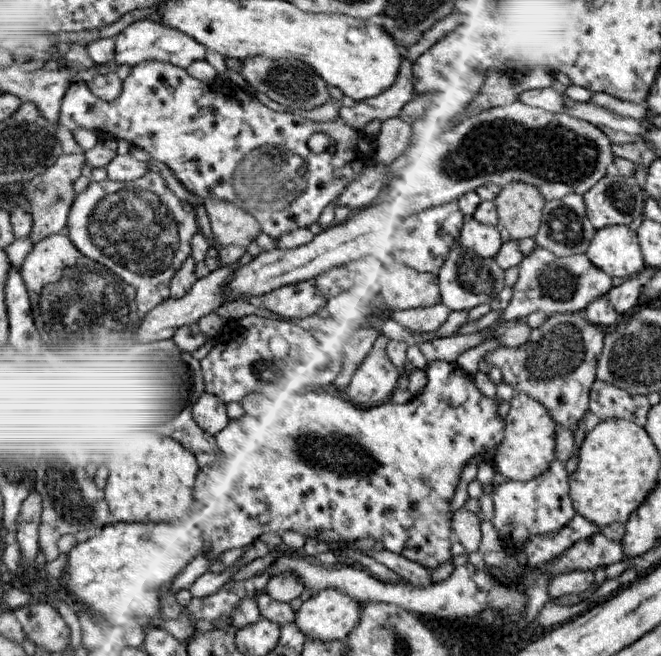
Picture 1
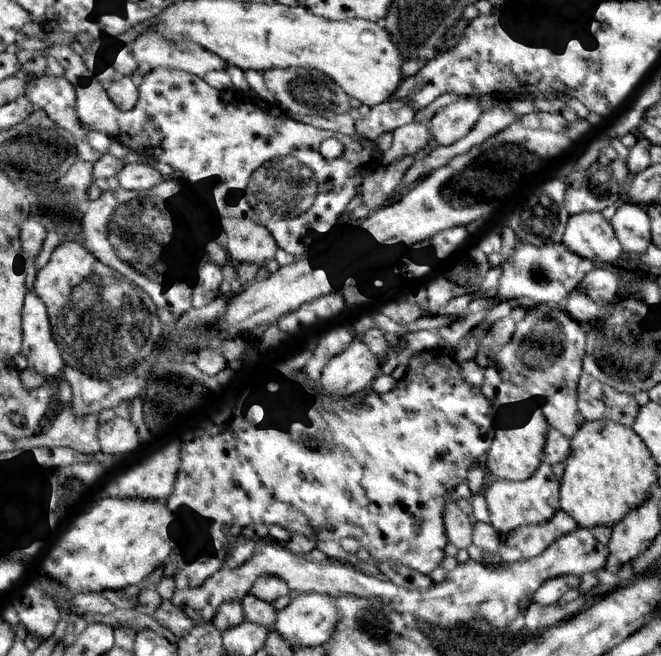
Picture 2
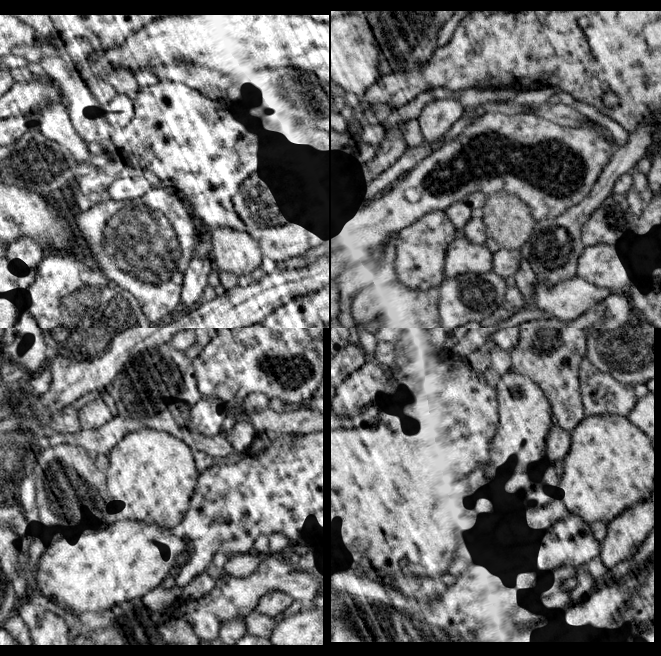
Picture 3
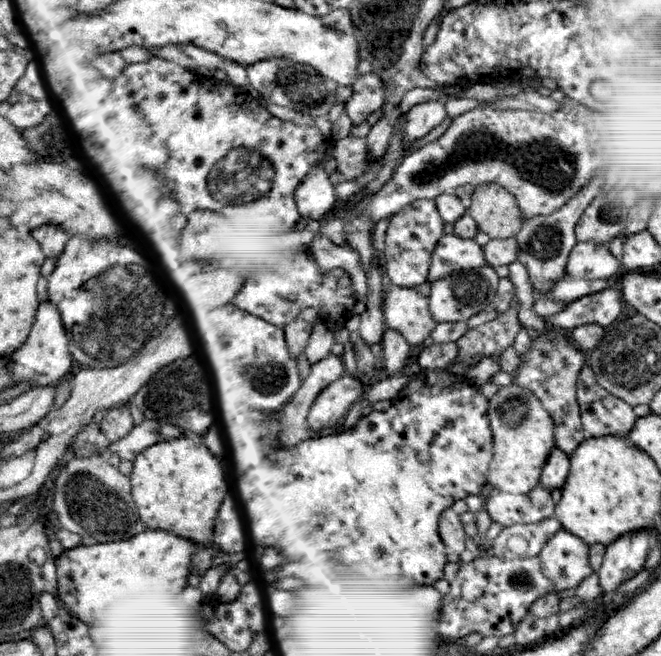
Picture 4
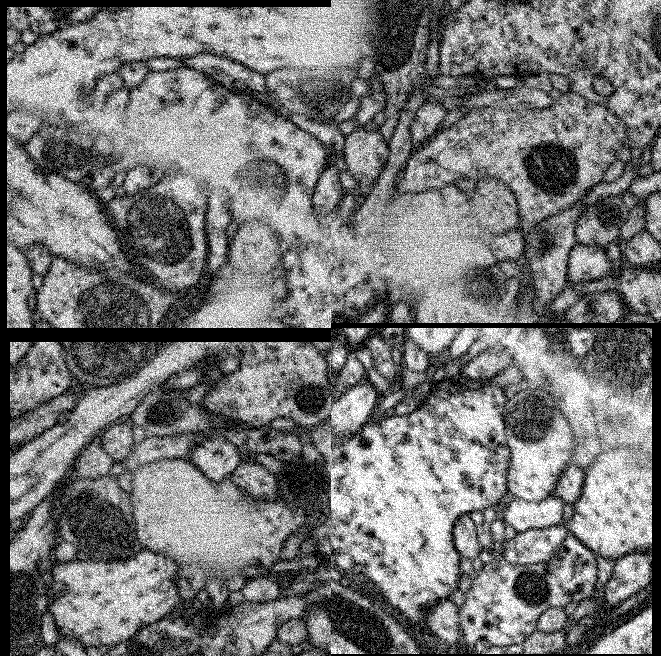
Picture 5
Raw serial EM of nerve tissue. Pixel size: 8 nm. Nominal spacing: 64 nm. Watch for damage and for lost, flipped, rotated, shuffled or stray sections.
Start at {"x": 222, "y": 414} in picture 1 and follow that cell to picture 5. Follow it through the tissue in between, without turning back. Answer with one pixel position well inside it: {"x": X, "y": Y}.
{"x": 218, "y": 459}

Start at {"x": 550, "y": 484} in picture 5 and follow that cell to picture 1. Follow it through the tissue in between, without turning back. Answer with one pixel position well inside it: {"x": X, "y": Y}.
{"x": 530, "y": 447}

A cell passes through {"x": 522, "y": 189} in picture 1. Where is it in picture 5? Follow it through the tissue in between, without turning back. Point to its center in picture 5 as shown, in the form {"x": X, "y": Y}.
{"x": 495, "y": 204}

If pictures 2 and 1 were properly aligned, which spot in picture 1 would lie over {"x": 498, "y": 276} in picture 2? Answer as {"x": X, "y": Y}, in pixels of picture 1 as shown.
{"x": 518, "y": 290}

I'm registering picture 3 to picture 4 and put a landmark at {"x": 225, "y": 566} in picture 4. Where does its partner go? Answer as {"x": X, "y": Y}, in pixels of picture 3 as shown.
{"x": 196, "y": 561}

